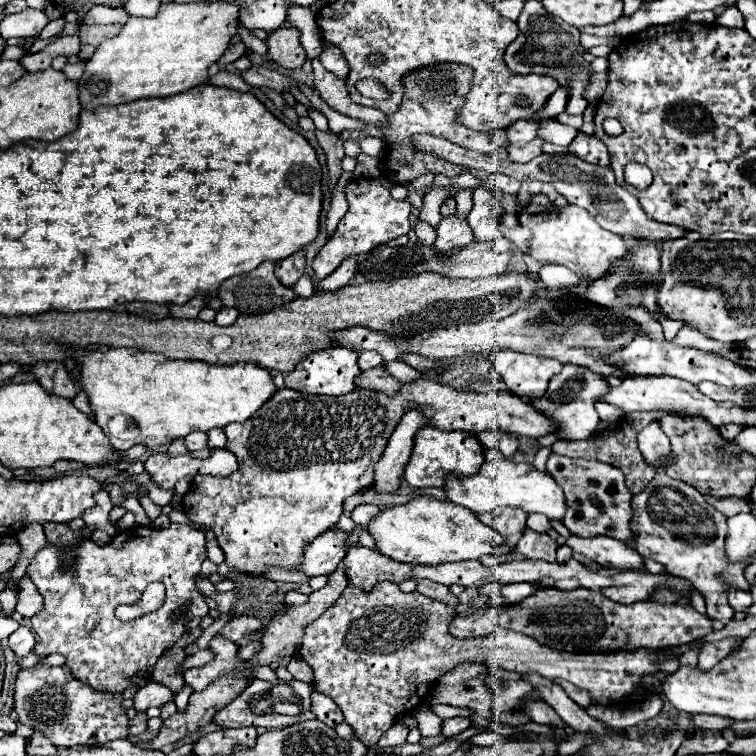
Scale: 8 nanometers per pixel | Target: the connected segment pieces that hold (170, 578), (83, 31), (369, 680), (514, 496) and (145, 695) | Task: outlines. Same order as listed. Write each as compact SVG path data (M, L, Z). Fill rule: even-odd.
M170 524L166 530L134 526L128 530L120 530L112 542L100 546L92 540L84 540L80 548L76 548L76 564L70 570L60 570L60 550L46 546L38 552L38 556L28 566L28 576L40 590L44 598L44 610L32 618L32 630L38 636L34 652L48 656L48 654L64 654L66 666L78 680L84 680L96 690L108 692L124 692L126 688L134 686L128 678L136 672L152 674L154 664L158 658L172 648L172 644L184 634L184 624L196 616L208 614L206 598L194 584L194 576L200 572L202 562L206 560L206 546L204 546L204 532L190 526L190 524ZM150 582L162 582L166 588L166 600L158 608L158 612L146 614L138 620L120 622L114 616L114 608L118 604L134 604L140 600L144 588ZM176 612L182 612L180 620L172 620Z
M110 24L110 26L82 26L80 28L80 40L82 44L92 44L92 46L100 46L104 40L118 36L122 30L120 24Z
M392 582L378 584L370 594L364 594L358 588L348 586L336 604L332 604L318 620L308 624L308 628L304 628L304 640L298 650L298 656L314 668L314 682L312 682L314 690L330 696L340 706L344 720L352 726L358 740L364 742L368 748L376 746L380 736L396 722L396 718L424 706L438 678L464 662L484 662L488 666L512 670L518 674L538 672L550 680L564 678L576 684L578 688L588 690L592 704L620 706L628 698L640 698L642 678L648 674L656 674L660 670L658 668L660 662L674 658L674 652L670 648L664 648L664 650L636 648L636 650L618 650L618 652L612 650L612 652L590 652L590 654L558 652L544 644L538 644L538 640L526 634L506 630L500 626L484 638L456 638L448 632L448 626L452 620L454 620L452 606L446 606L440 600L426 598L420 592L404 594Z
M496 460L486 462L478 474L474 476L446 476L444 484L446 500L458 506L464 506L472 512L492 512L496 508L522 508L524 512L540 512L552 518L564 518L566 500L562 488L548 476L546 472L538 472L528 462L512 462L512 460Z
M150 680L144 688L138 690L138 694L134 696L134 708L136 710L148 710L150 706L164 706L166 702L170 702L174 698L174 692L160 684Z

